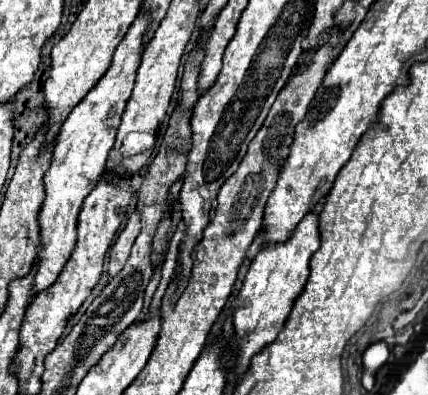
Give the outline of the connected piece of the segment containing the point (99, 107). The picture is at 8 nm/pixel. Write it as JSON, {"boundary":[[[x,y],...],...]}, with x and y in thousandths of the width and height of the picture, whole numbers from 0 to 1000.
{"boundary":[[[322,41],[299,91],[280,106],[271,122],[266,152],[248,192],[201,238],[201,248],[164,284],[159,304],[145,314],[140,339],[126,365],[121,385],[121,415],[103,441],[103,481],[107,501],[98,511],[98,527],[89,537],[89,567],[93,567],[93,628],[89,648],[79,658],[84,668],[84,699],[79,699],[79,749],[107,729],[117,729],[131,704],[140,699],[145,678],[168,648],[168,633],[182,608],[182,542],[192,527],[196,501],[220,481],[229,456],[243,441],[248,425],[248,395],[257,390],[257,375],[266,370],[266,344],[280,314],[280,294],[290,284],[290,268],[304,248],[318,177],[332,147],[332,91],[350,66],[350,41]]]}

